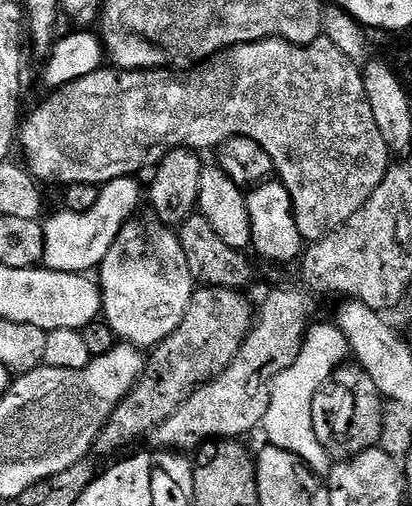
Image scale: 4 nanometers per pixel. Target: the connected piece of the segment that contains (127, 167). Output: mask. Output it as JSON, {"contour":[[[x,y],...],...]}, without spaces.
{"contour":[[[324,37],[309,43],[306,47],[289,43],[285,39],[260,39],[254,43],[240,43],[234,47],[225,48],[217,55],[212,55],[210,59],[198,63],[196,67],[178,71],[173,69],[151,71],[102,69],[87,77],[79,77],[67,85],[50,90],[48,94],[49,96],[29,116],[27,114],[24,116],[19,127],[19,149],[21,145],[21,151],[25,154],[24,166],[29,174],[42,184],[95,183],[104,185],[116,179],[136,176],[138,174],[136,171],[141,171],[144,167],[156,168],[169,151],[177,148],[209,147],[209,149],[216,149],[223,140],[242,135],[251,137],[251,141],[259,141],[259,145],[263,145],[263,150],[271,156],[276,178],[287,189],[287,193],[291,193],[295,225],[299,225],[299,233],[302,240],[305,241],[316,241],[339,230],[347,221],[347,217],[351,217],[351,213],[363,209],[363,205],[371,197],[371,193],[375,193],[375,189],[379,189],[379,181],[383,181],[383,177],[389,172],[391,166],[391,156],[383,141],[383,133],[379,133],[379,125],[375,125],[375,113],[371,113],[371,105],[367,101],[367,89],[362,68],[351,57],[347,57],[347,53],[343,53],[343,49],[339,49],[330,39]]]}

